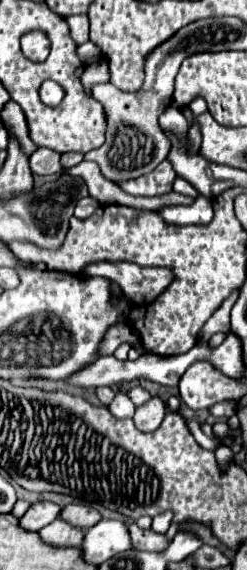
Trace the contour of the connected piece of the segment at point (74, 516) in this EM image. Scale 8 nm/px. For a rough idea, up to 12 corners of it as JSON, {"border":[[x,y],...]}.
{"border":[[67,505],[59,517],[87,531],[101,521],[95,509]]}

